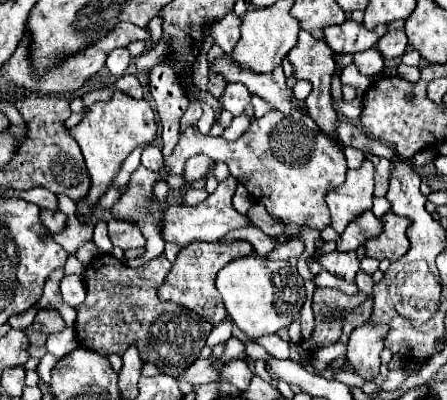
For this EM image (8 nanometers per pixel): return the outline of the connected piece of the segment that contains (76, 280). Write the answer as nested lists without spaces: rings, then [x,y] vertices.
[[[68,275],[62,279],[60,283],[60,291],[62,291],[62,299],[70,305],[76,307],[84,301],[86,297],[86,287],[84,287],[84,279],[80,275]]]

